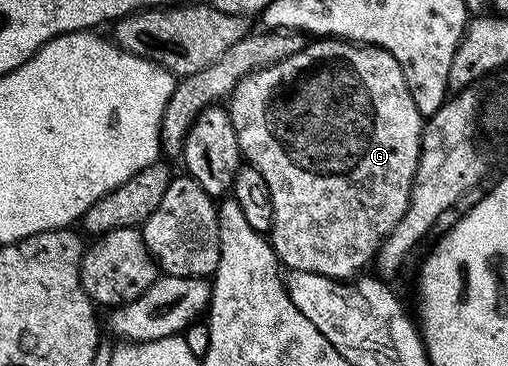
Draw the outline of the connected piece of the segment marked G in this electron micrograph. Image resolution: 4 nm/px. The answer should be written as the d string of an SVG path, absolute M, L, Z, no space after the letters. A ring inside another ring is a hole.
M317 38L310 42L313 42L310 46L309 43L302 45L299 52L276 62L274 66L263 66L239 80L227 99L227 109L231 124L235 124L235 136L239 140L242 159L248 165L259 168L259 173L263 175L263 180L267 180L267 188L271 191L271 204L275 208L271 241L278 263L290 271L302 270L328 278L353 280L364 271L361 269L368 262L370 265L376 259L383 240L397 227L399 220L403 218L403 212L407 212L415 168L421 155L423 115L419 108L415 108L415 100L411 100L411 92L407 88L401 65L386 50L381 50L378 46L346 42L344 38Z

